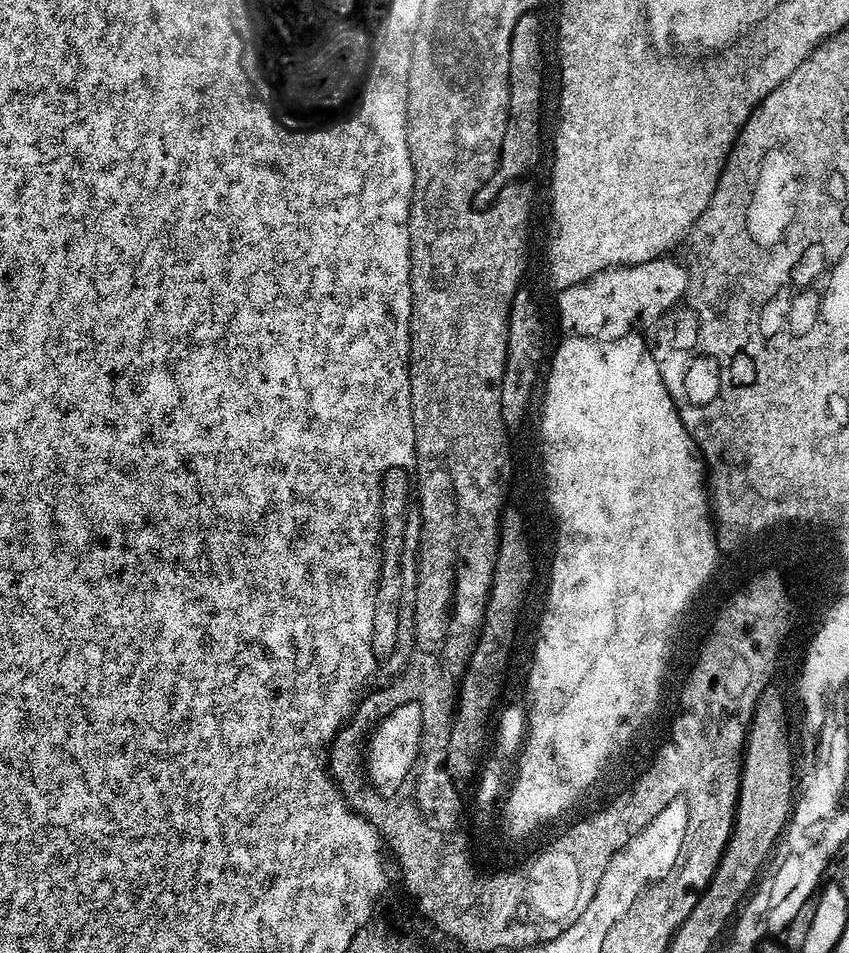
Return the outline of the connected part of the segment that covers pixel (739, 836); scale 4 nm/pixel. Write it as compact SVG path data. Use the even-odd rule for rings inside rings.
M765 694L756 707L756 716L752 726L748 729L748 742L744 749L744 771L740 777L740 804L736 808L736 826L732 830L732 841L720 860L720 869L704 892L708 900L700 897L698 906L692 911L696 920L724 920L728 912L732 912L732 904L743 896L749 899L752 890L748 887L748 880L761 879L770 857L775 853L778 843L785 834L789 821L793 817L794 793L796 788L796 772L792 769L792 732L788 729L788 708L780 696Z

